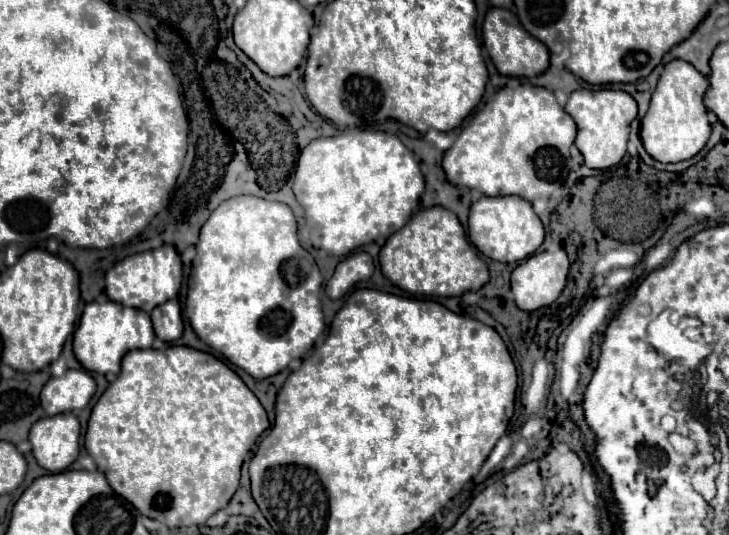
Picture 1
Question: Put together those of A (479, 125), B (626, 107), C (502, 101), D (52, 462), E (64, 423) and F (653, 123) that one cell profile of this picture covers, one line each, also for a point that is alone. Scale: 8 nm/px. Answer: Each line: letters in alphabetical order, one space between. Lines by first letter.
A C
B
D E
F

